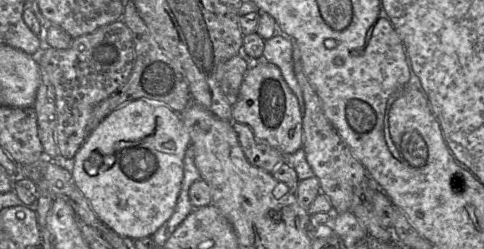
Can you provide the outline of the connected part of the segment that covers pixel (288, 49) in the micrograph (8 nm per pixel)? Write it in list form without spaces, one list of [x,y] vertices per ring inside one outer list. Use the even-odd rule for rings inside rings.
[[[277,30],[277,34],[265,40],[263,59],[275,64],[279,68],[285,82],[297,97],[303,117],[305,105],[301,87],[297,81],[293,68],[293,41],[282,35],[281,31]]]

